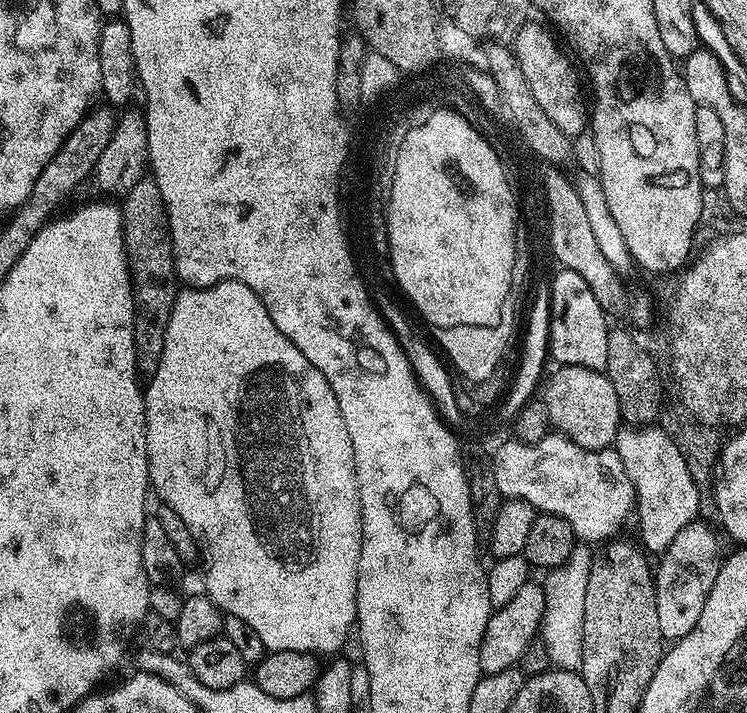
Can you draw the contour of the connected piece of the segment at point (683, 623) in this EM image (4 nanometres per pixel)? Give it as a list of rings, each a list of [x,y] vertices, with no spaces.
[[[695,520],[688,525],[681,525],[654,570],[655,610],[658,613],[658,628],[666,642],[678,641],[694,628],[720,572],[722,562],[718,558],[716,536],[701,522]]]

